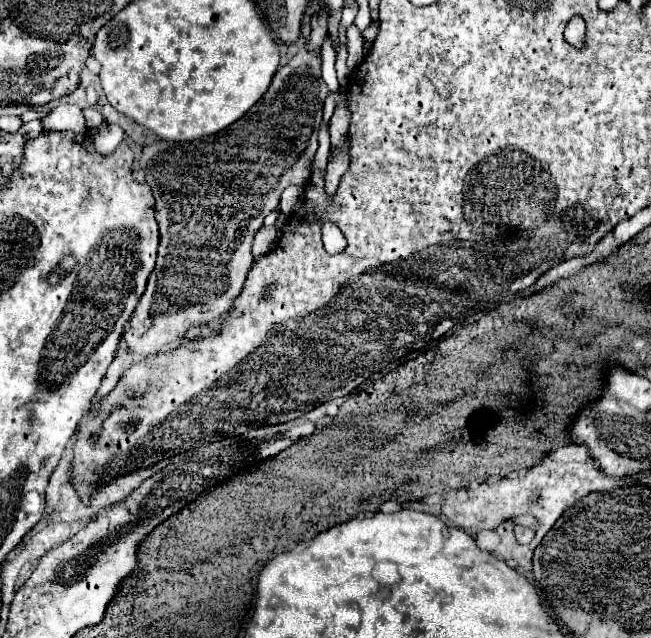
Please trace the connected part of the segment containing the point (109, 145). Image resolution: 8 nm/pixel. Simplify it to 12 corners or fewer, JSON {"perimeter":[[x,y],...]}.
{"perimeter":[[102,124],[92,135],[102,154],[112,152],[124,138],[124,130]]}

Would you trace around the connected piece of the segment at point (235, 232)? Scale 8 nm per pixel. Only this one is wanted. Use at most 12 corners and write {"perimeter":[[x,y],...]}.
{"perimeter":[[306,46],[240,120],[160,142],[140,356],[232,308],[306,184],[328,86]]}

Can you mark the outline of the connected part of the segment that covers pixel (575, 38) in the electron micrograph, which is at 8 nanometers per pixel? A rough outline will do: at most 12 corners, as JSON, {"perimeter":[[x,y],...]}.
{"perimeter":[[580,16],[572,18],[564,38],[574,48],[584,48],[586,26]]}

